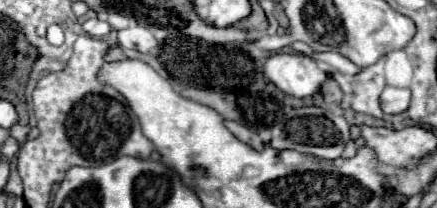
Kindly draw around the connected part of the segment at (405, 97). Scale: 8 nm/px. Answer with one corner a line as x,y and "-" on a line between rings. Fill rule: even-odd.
385,87
381,93
381,109
383,109
383,113
389,113
389,115
403,113
409,107
409,101
411,101
409,89

